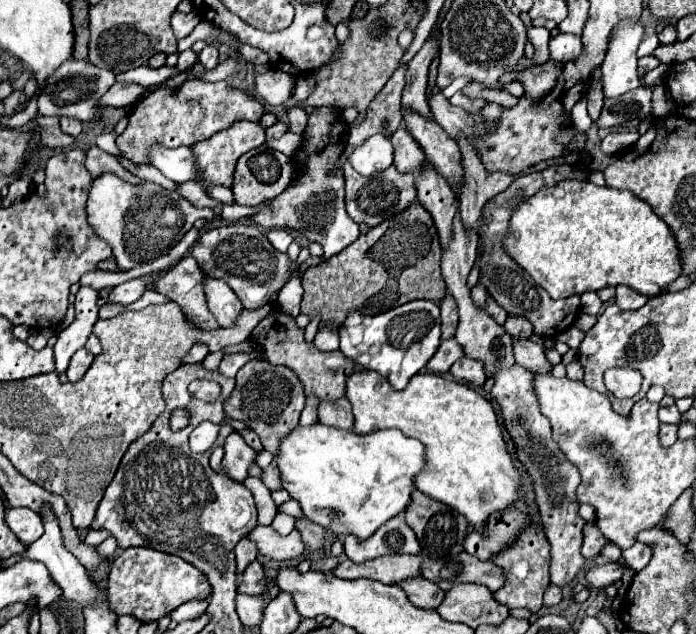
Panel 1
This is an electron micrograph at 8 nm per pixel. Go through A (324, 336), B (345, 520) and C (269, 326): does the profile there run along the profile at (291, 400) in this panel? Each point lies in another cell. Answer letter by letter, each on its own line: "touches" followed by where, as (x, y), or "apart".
A: apart
B: touches (278, 454)
C: touches (292, 371)

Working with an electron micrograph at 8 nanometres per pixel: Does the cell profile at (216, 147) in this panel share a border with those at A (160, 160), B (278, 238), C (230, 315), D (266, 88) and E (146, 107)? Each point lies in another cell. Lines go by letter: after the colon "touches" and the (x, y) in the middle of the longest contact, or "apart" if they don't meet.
A: touches (197, 162)
B: apart
C: apart
D: apart
E: touches (225, 129)

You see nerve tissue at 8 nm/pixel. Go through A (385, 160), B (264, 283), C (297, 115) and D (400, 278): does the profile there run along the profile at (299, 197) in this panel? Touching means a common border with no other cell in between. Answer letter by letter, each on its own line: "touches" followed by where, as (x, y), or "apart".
A: touches (342, 151)
B: touches (257, 225)
C: touches (307, 124)
D: touches (344, 248)

